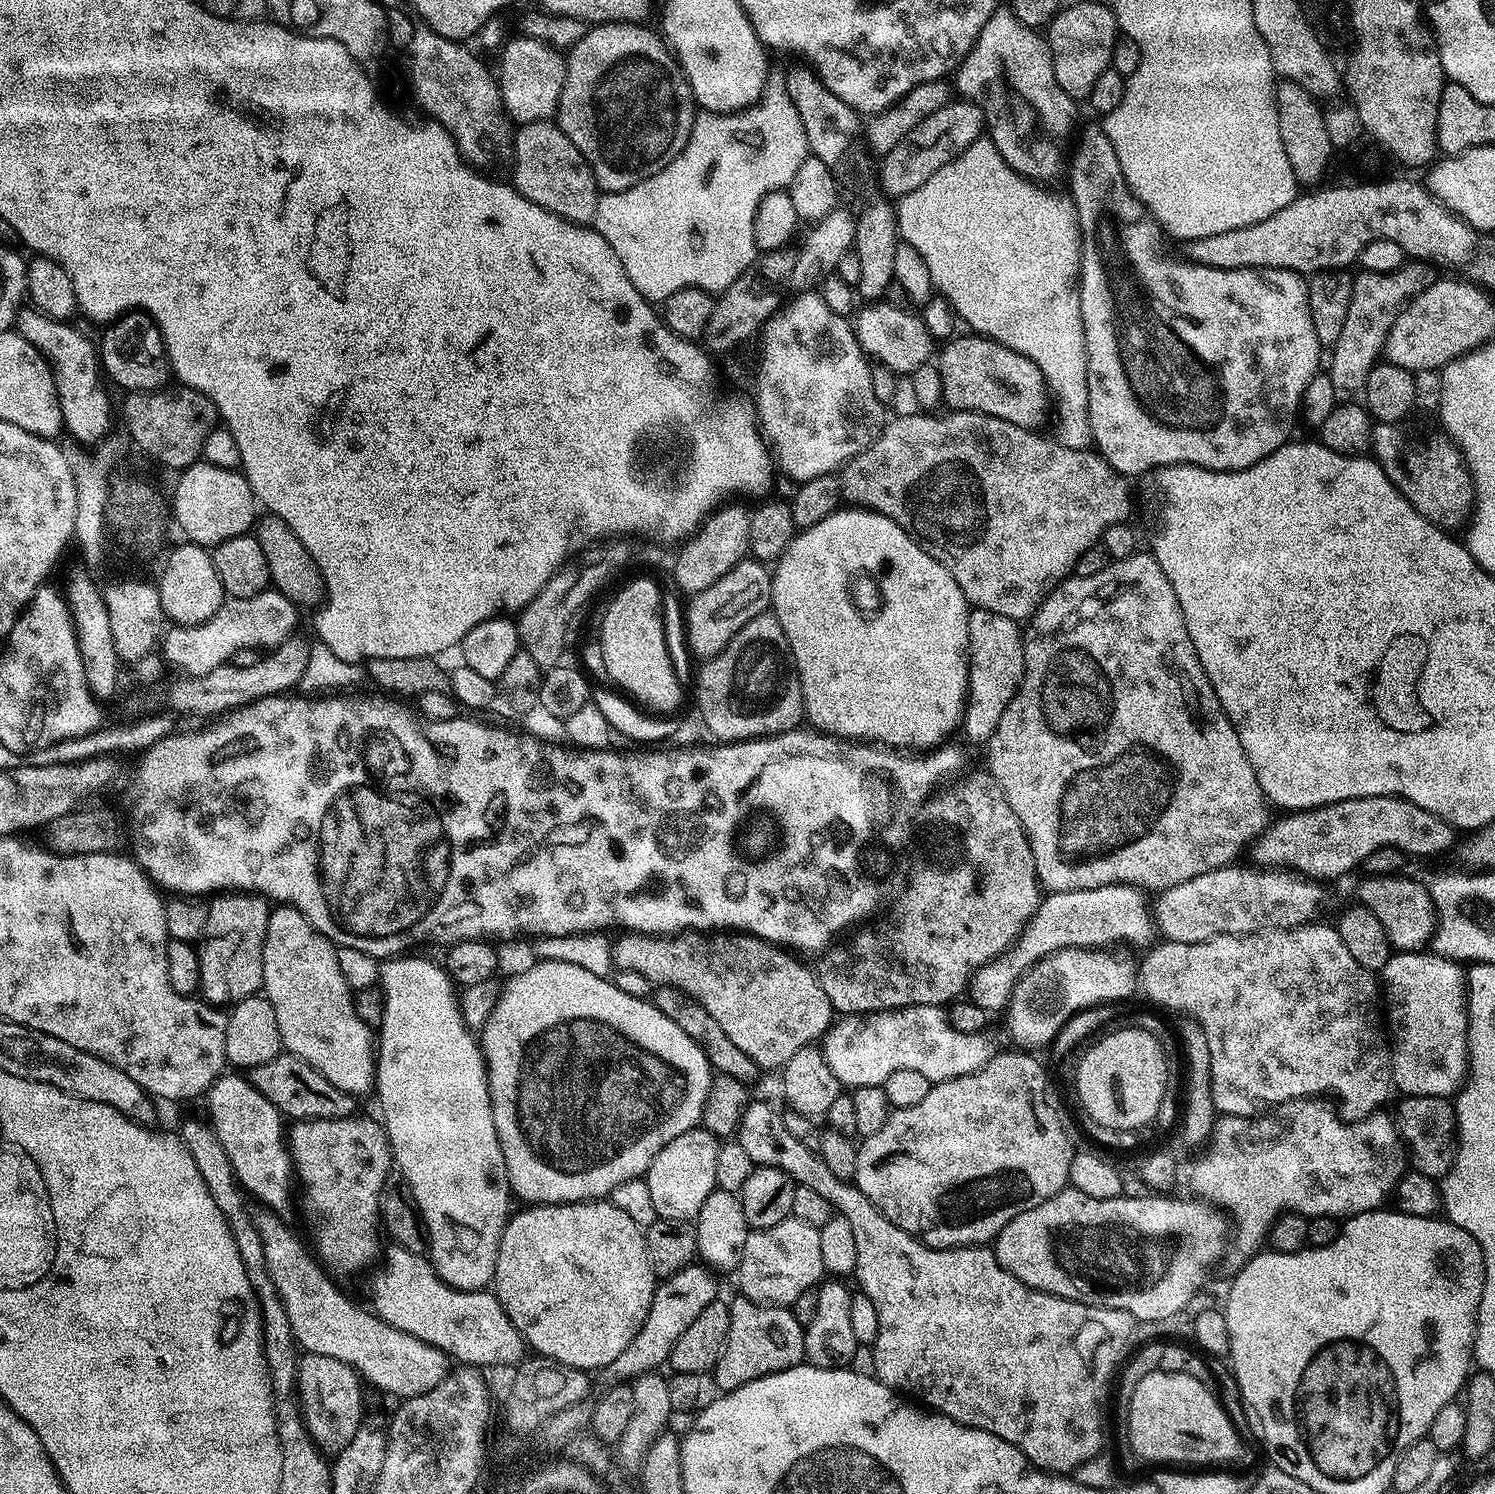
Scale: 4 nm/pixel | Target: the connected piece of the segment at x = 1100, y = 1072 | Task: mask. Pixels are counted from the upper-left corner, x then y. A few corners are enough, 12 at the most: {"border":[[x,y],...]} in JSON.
{"border":[[1120,1026],[1079,1057],[1095,1122],[1135,1133],[1169,1093],[1161,1037]]}

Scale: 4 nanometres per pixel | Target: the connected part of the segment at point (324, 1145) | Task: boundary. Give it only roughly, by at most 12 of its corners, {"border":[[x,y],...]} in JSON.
{"border":[[379,1119],[296,1120],[286,1136],[319,1263],[381,1259],[394,1168]]}

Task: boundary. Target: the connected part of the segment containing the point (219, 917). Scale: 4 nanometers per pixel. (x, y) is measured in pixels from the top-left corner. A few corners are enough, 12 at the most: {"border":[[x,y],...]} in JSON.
{"border":[[220,894],[206,933],[232,940],[224,960],[229,1001],[264,986],[270,904]]}

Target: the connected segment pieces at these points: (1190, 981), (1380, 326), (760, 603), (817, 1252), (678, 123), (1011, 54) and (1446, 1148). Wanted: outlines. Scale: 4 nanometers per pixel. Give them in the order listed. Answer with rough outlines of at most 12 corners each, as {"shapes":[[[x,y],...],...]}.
{"shapes":[[[1309,922],[1160,945],[1138,984],[1212,1107],[1393,1087],[1378,980]],[[1431,263],[1361,271],[1331,349],[1338,394],[1363,393],[1396,313],[1436,283]],[[746,558],[686,607],[693,657],[711,660],[771,609],[772,572]],[[818,1228],[749,1231],[739,1295],[790,1306],[825,1275]],[[597,23],[554,119],[597,189],[674,162],[698,111],[657,29]],[[1000,6],[955,69],[1030,178],[1065,159],[1077,101],[1047,39]],[[1404,1096],[1411,1167],[1439,1181],[1456,1161],[1453,1101]]]}

